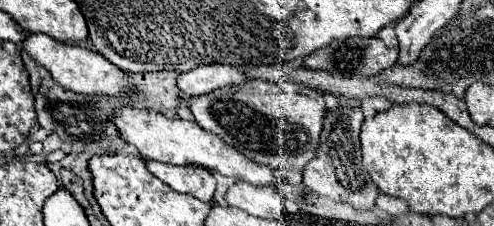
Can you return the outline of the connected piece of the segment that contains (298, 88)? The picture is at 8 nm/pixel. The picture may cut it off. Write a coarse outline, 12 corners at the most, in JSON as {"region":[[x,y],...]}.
{"region":[[248,79],[188,99],[204,131],[272,171],[316,155],[326,103]]}

